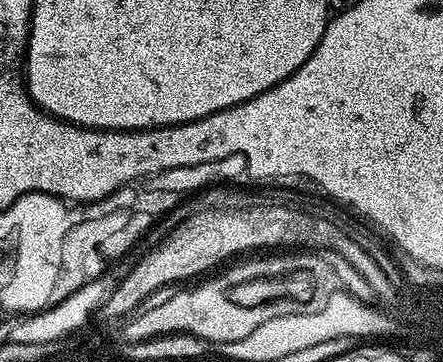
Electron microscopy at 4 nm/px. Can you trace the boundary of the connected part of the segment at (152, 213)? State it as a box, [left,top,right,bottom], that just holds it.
[43,172,175,309]

